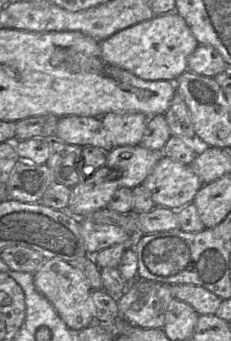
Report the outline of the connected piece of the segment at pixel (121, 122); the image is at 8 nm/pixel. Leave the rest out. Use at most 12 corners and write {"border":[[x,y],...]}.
{"border":[[140,112],[101,116],[114,147],[138,145],[148,119]]}

